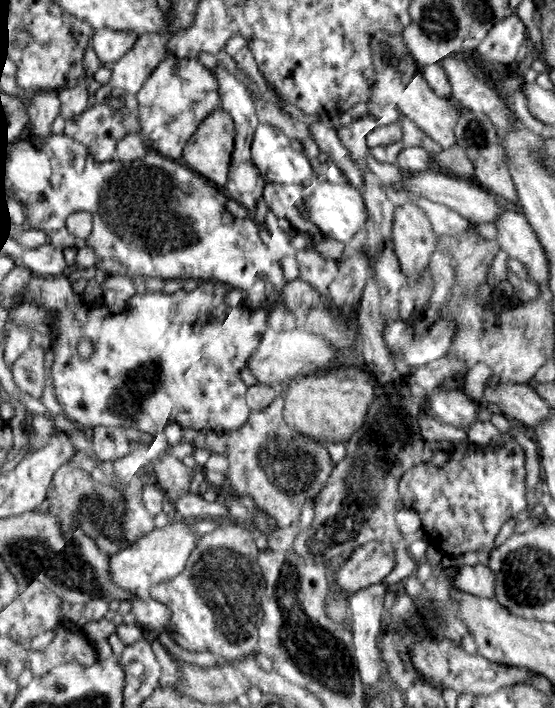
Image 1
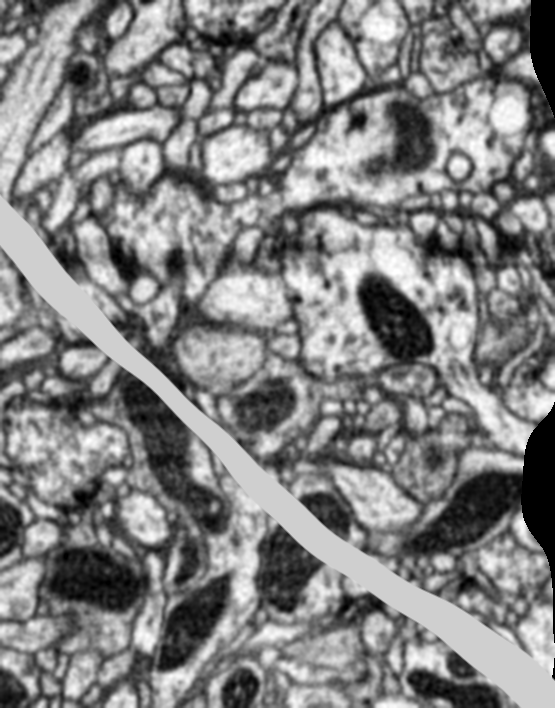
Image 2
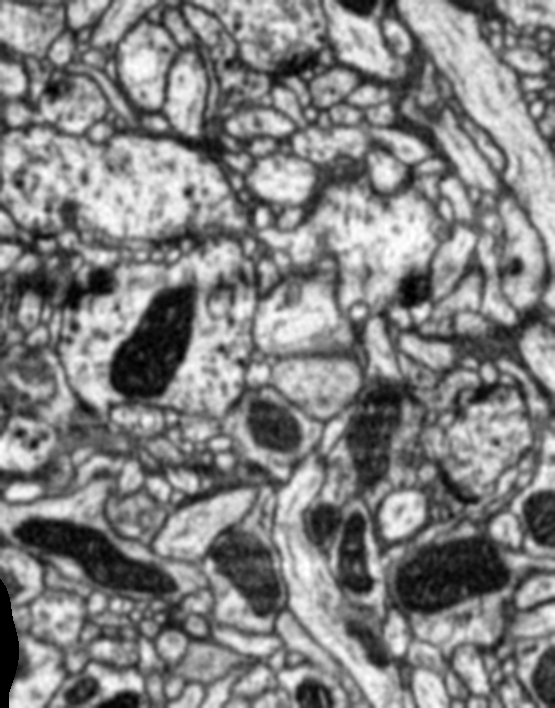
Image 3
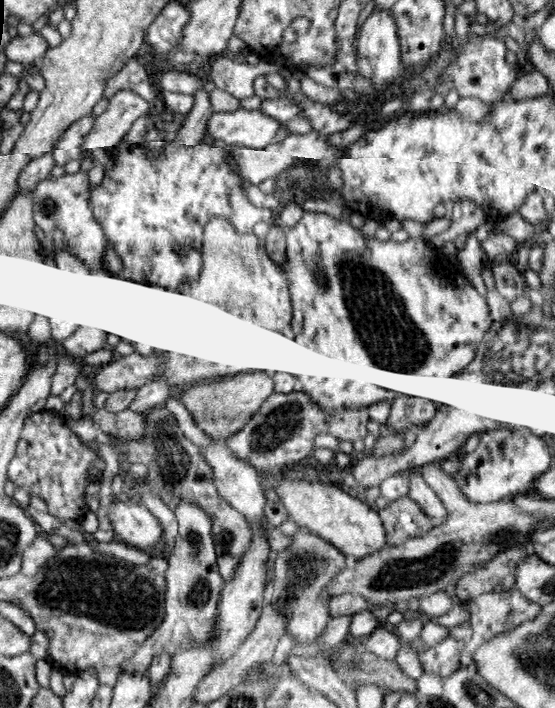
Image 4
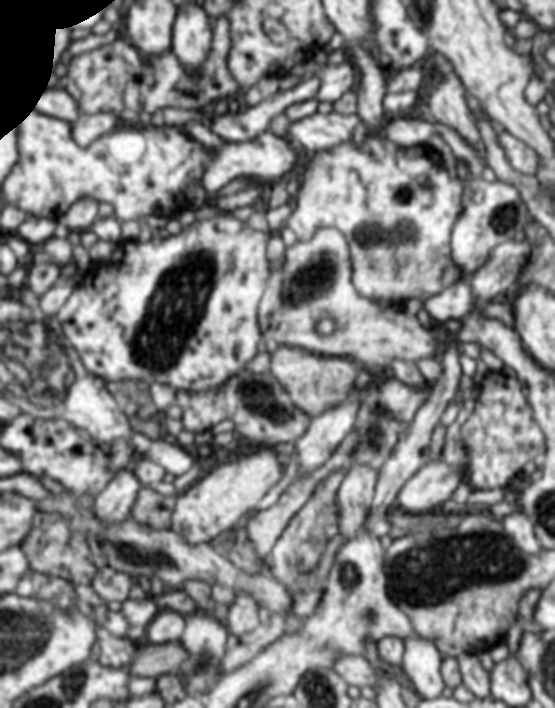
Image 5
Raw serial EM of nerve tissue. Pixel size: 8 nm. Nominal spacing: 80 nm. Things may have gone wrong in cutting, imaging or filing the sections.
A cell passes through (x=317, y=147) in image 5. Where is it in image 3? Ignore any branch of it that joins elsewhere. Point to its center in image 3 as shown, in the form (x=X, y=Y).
(x=320, y=145)

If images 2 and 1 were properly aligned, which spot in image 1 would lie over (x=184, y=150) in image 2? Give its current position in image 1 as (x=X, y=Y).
(x=370, y=208)

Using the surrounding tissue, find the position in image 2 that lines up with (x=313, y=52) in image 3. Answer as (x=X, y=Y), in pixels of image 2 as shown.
(x=204, y=28)

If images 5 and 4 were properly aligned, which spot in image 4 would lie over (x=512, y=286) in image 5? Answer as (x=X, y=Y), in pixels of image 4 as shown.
(x=29, y=323)

